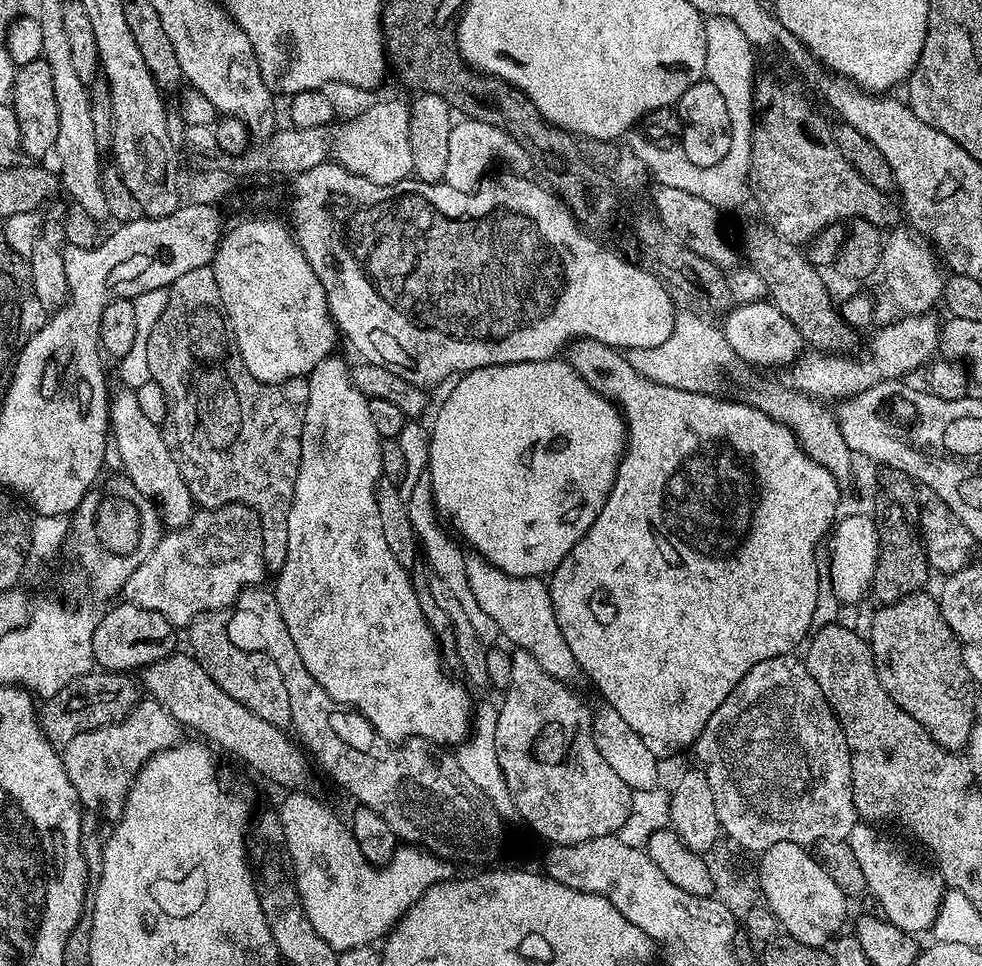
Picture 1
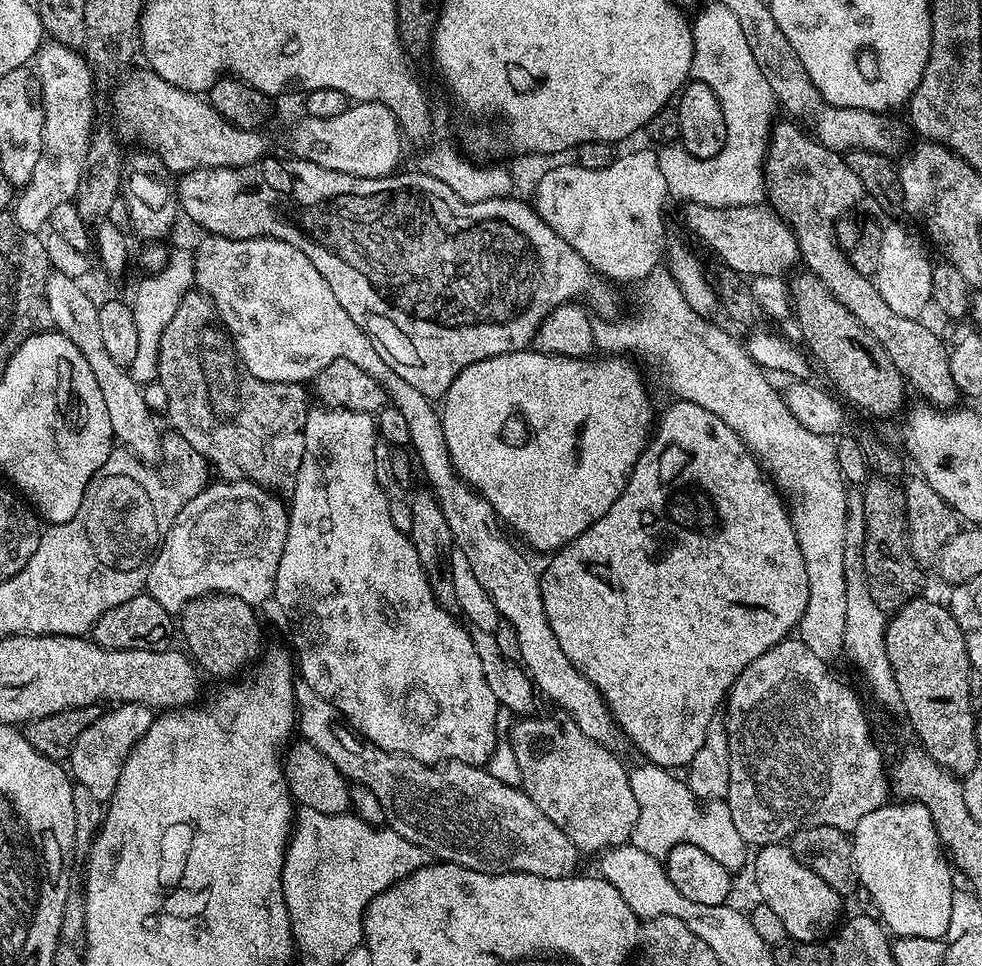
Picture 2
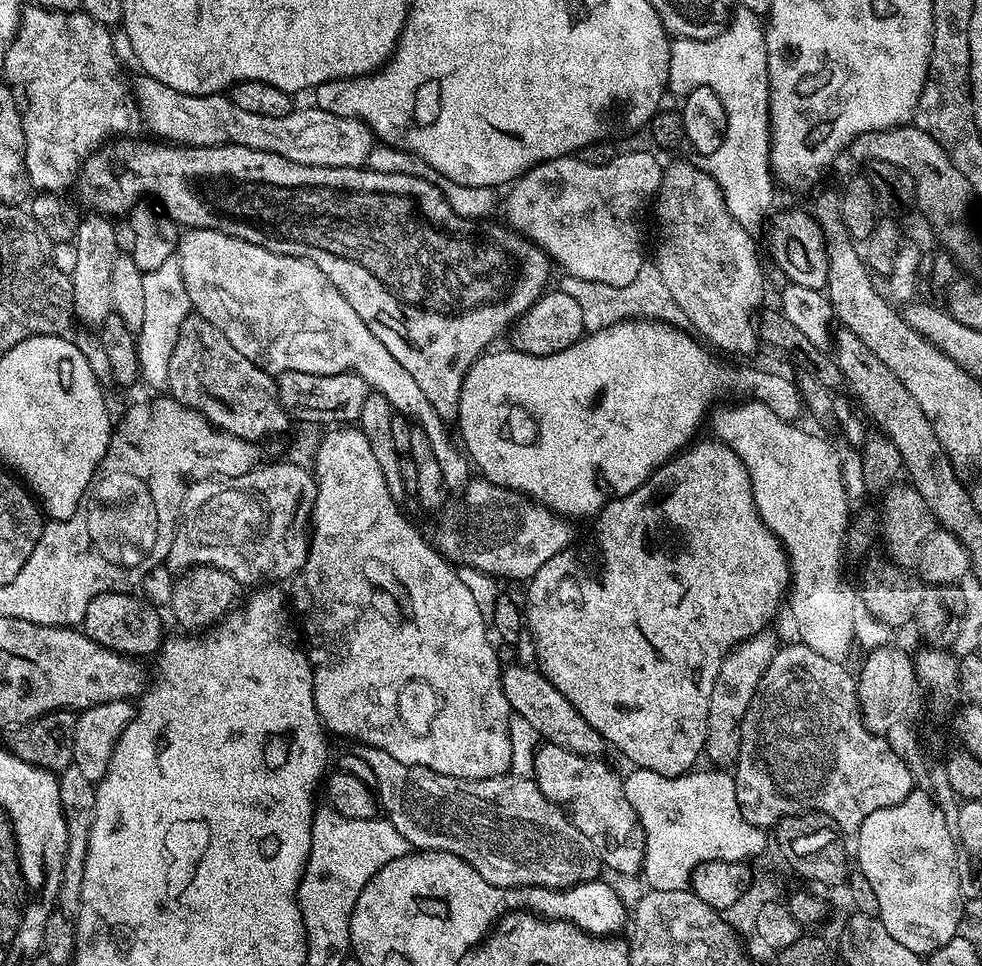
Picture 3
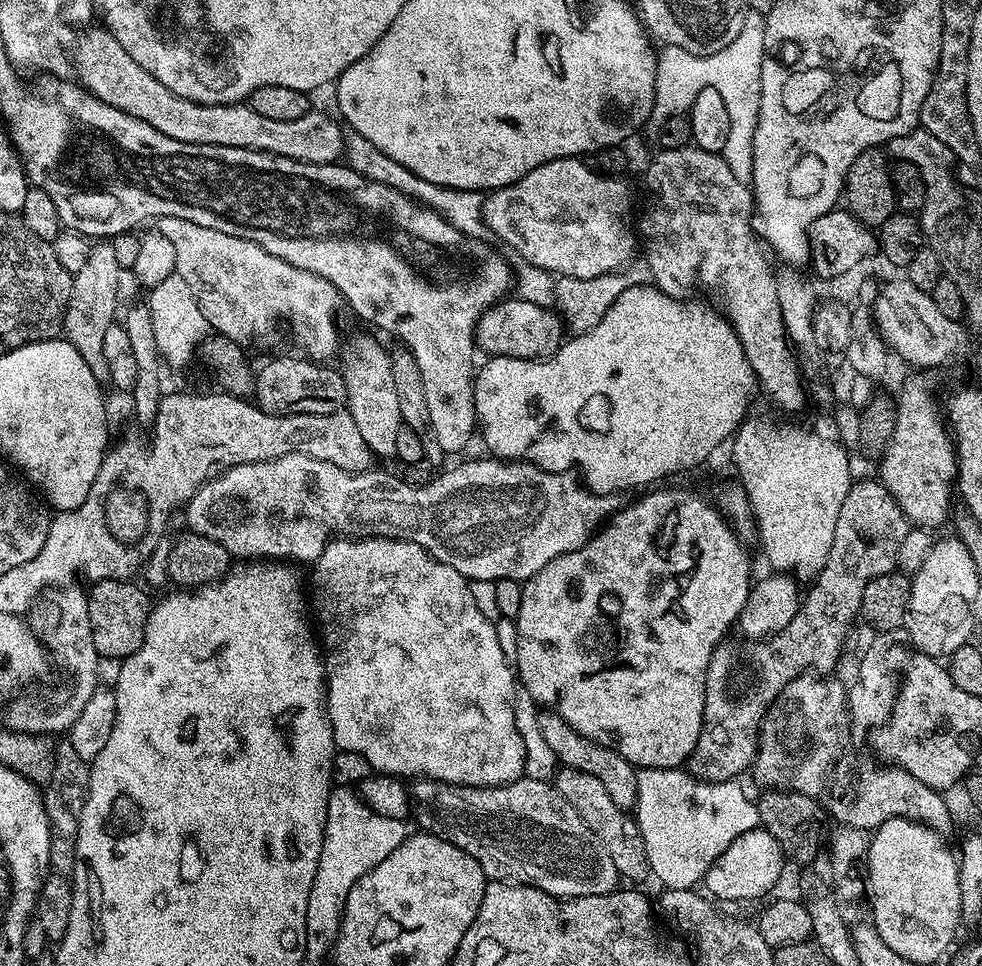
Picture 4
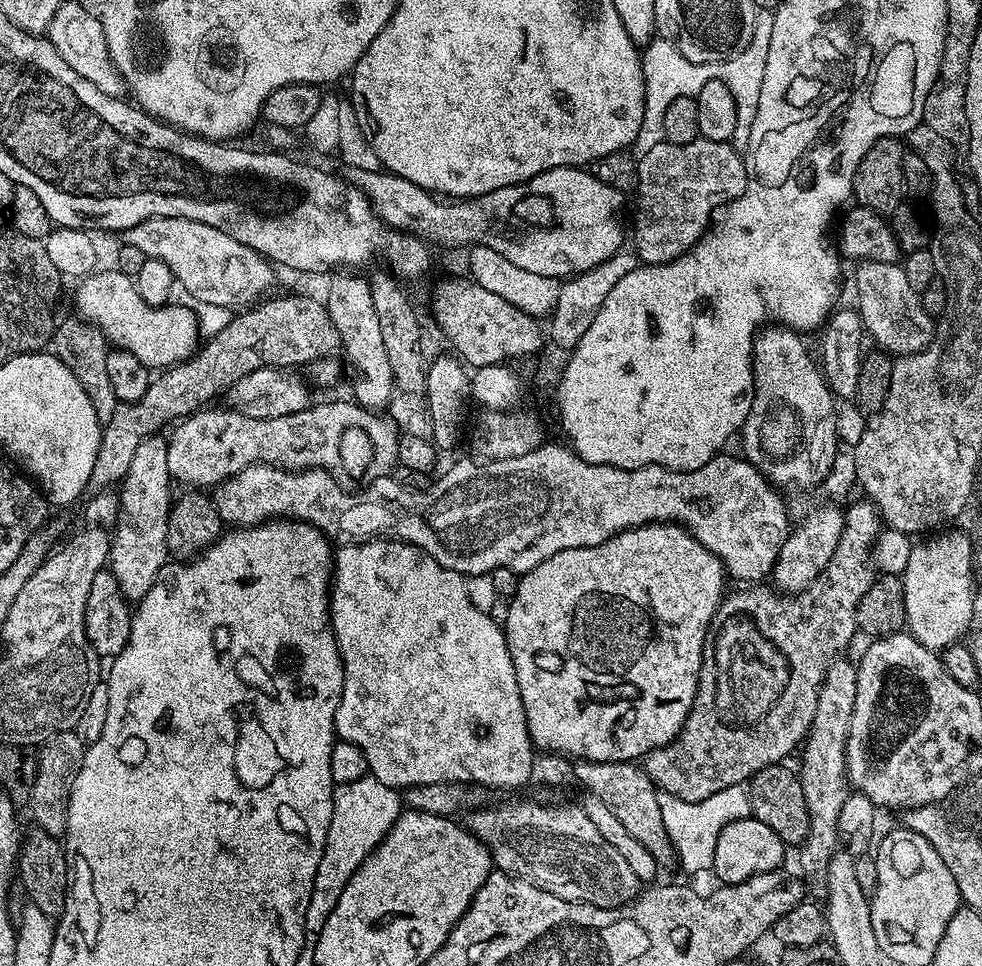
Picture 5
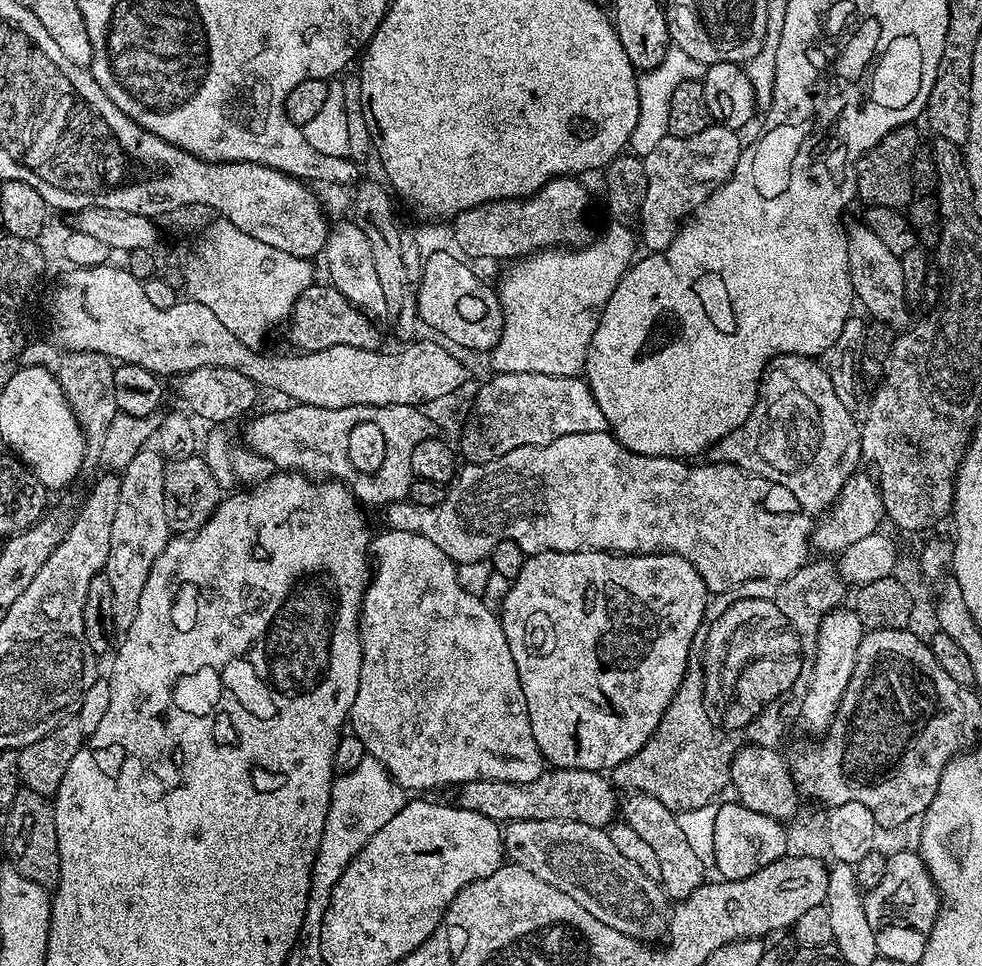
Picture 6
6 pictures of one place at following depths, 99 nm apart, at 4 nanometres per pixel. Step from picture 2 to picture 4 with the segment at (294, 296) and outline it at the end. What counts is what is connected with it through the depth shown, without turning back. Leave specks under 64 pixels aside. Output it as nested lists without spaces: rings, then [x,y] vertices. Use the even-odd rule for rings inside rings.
[[[159,217],[158,231],[170,238],[176,251],[176,275],[181,276],[196,295],[198,310],[202,310],[213,333],[230,338],[241,346],[249,346],[259,336],[270,335],[279,320],[288,320],[289,326],[296,331],[297,342],[304,347],[305,357],[328,362],[336,347],[338,352],[341,344],[340,332],[336,329],[336,307],[341,307],[342,297],[326,278],[290,266],[290,262],[262,250],[260,244],[222,234],[222,230],[210,230],[210,226],[198,226],[198,222],[186,222],[186,218]]]

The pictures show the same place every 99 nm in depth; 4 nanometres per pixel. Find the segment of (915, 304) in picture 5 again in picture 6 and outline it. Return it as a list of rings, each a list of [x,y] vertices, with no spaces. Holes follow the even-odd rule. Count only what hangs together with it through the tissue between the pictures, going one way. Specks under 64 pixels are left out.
[[[863,222],[848,224],[848,273],[852,283],[852,295],[869,312],[872,320],[880,320],[889,324],[894,330],[904,330],[909,327],[908,304],[910,297],[904,289],[904,275],[900,265],[900,257],[874,234]]]

